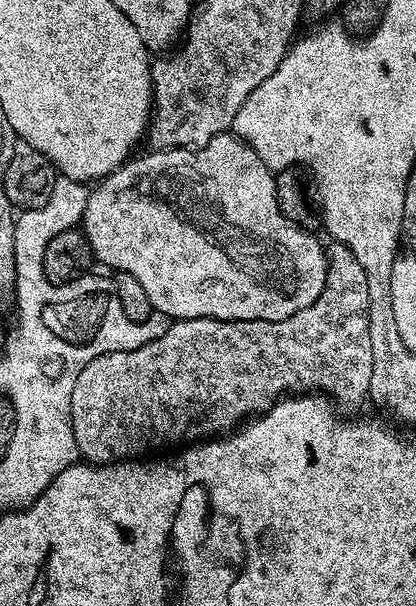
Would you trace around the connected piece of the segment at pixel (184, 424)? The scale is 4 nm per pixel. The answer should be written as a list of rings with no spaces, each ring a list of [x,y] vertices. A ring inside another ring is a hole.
[[[333,241],[327,247],[328,271],[322,292],[308,308],[294,312],[292,316],[277,322],[266,320],[242,320],[241,322],[223,322],[217,318],[181,318],[173,321],[166,332],[162,332],[154,340],[142,344],[133,350],[110,352],[90,360],[82,372],[78,372],[78,380],[72,389],[72,427],[76,443],[80,449],[80,458],[88,464],[115,464],[121,460],[132,460],[144,456],[147,450],[160,452],[163,446],[196,444],[201,440],[211,440],[233,428],[239,427],[245,420],[269,410],[281,398],[293,392],[319,392],[327,396],[341,411],[356,412],[363,402],[369,401],[370,372],[374,368],[374,356],[370,356],[370,316],[368,315],[368,297],[366,296],[366,272],[362,272],[362,264],[354,260],[354,252],[342,243]]]

